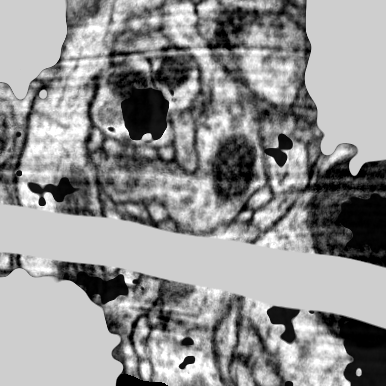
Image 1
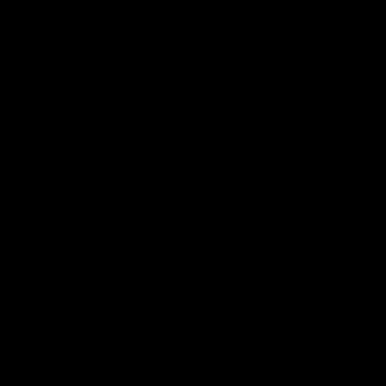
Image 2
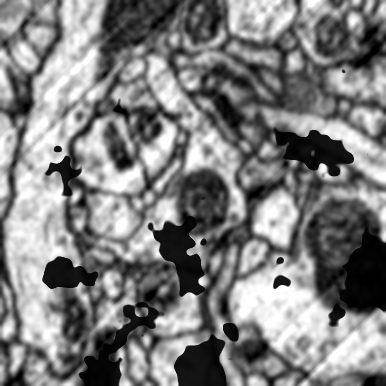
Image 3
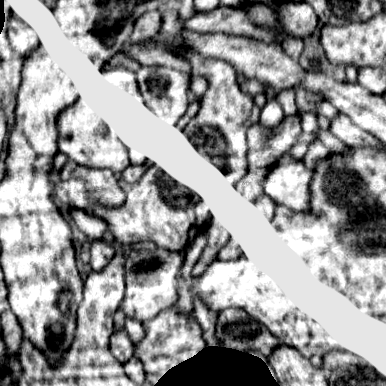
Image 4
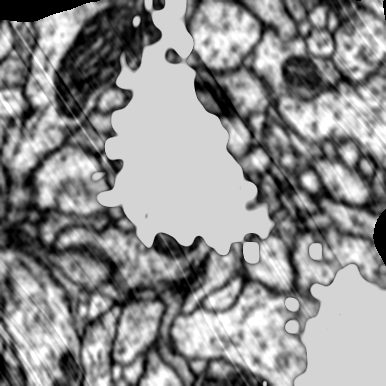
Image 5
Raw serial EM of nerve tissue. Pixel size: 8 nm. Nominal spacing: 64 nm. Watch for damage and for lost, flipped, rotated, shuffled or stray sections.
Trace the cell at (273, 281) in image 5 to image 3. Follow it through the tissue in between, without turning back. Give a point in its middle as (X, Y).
(275, 217)

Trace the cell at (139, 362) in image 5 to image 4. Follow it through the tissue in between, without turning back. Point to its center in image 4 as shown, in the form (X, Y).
(134, 329)

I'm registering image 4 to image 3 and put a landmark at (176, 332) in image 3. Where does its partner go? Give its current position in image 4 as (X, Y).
(161, 311)

